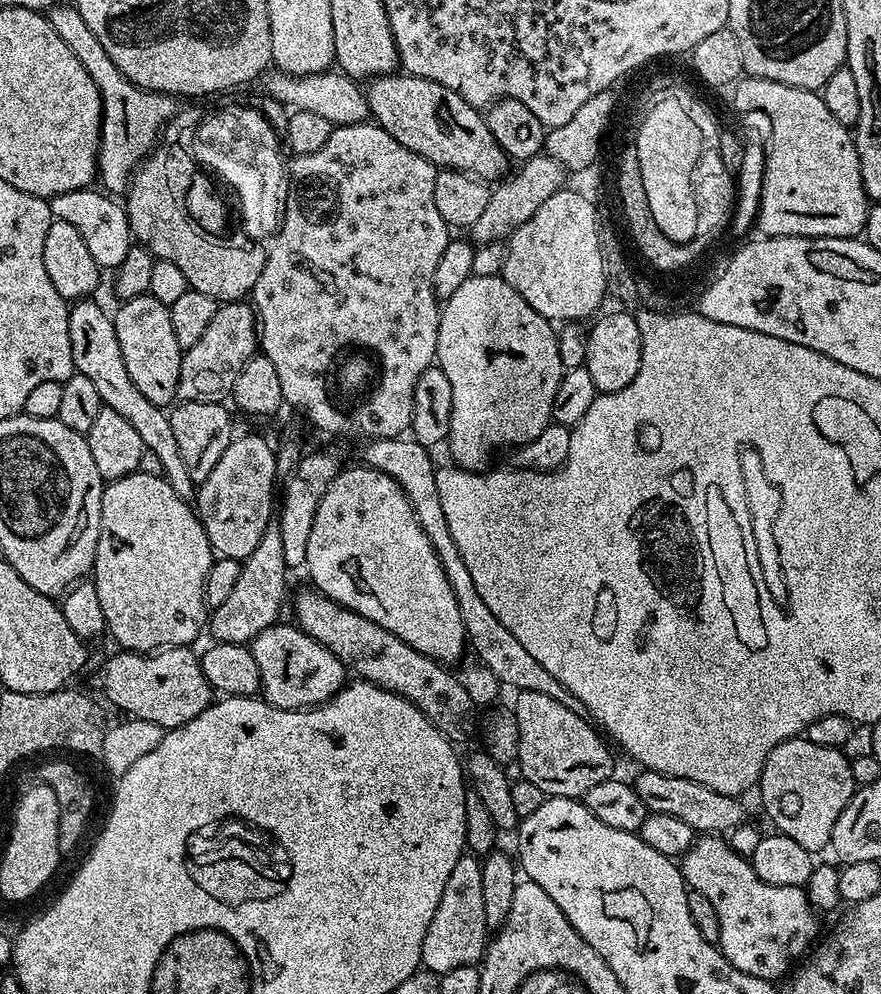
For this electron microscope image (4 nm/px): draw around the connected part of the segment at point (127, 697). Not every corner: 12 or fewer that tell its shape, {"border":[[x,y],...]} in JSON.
{"border":[[188,646],[117,651],[100,688],[165,730],[214,700]]}

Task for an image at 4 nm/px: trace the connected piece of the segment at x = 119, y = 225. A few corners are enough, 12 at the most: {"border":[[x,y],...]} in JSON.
{"border":[[89,186],[51,197],[101,270],[134,247],[125,205]]}

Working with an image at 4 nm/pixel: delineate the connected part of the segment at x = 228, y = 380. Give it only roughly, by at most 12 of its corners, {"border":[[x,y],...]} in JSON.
{"border":[[224,302],[183,349],[181,401],[227,401],[258,352],[248,302]]}

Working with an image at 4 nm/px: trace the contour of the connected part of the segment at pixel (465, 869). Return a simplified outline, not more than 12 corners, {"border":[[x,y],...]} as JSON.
{"border":[[458,858],[421,965],[479,965],[490,929],[481,861]]}

